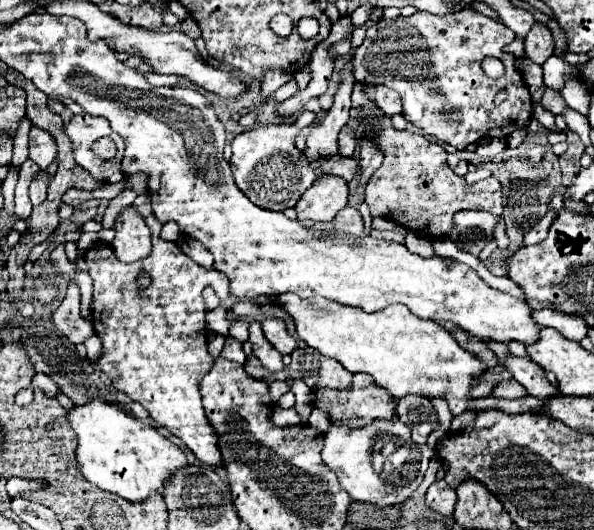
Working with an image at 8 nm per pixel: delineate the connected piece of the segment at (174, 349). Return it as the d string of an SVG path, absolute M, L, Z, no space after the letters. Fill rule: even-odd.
M156 216L144 218L148 228L152 230L152 254L140 262L124 264L112 258L100 258L84 262L88 264L88 272L94 280L94 302L92 302L92 322L94 330L100 336L104 344L104 356L96 362L100 370L112 380L114 388L128 394L132 400L140 402L154 424L160 428L170 430L176 438L184 442L186 448L194 452L194 456L208 466L222 466L222 456L218 448L218 436L206 418L206 412L202 408L202 396L200 396L200 382L204 374L212 368L212 356L208 354L208 336L206 336L206 322L204 322L204 300L202 290L206 286L214 288L218 298L228 296L228 280L224 274L216 272L214 268L202 268L198 266L190 256L182 254L180 248L174 242L164 242L160 238L162 224L156 220ZM138 274L150 276L150 286L140 288L138 286Z

